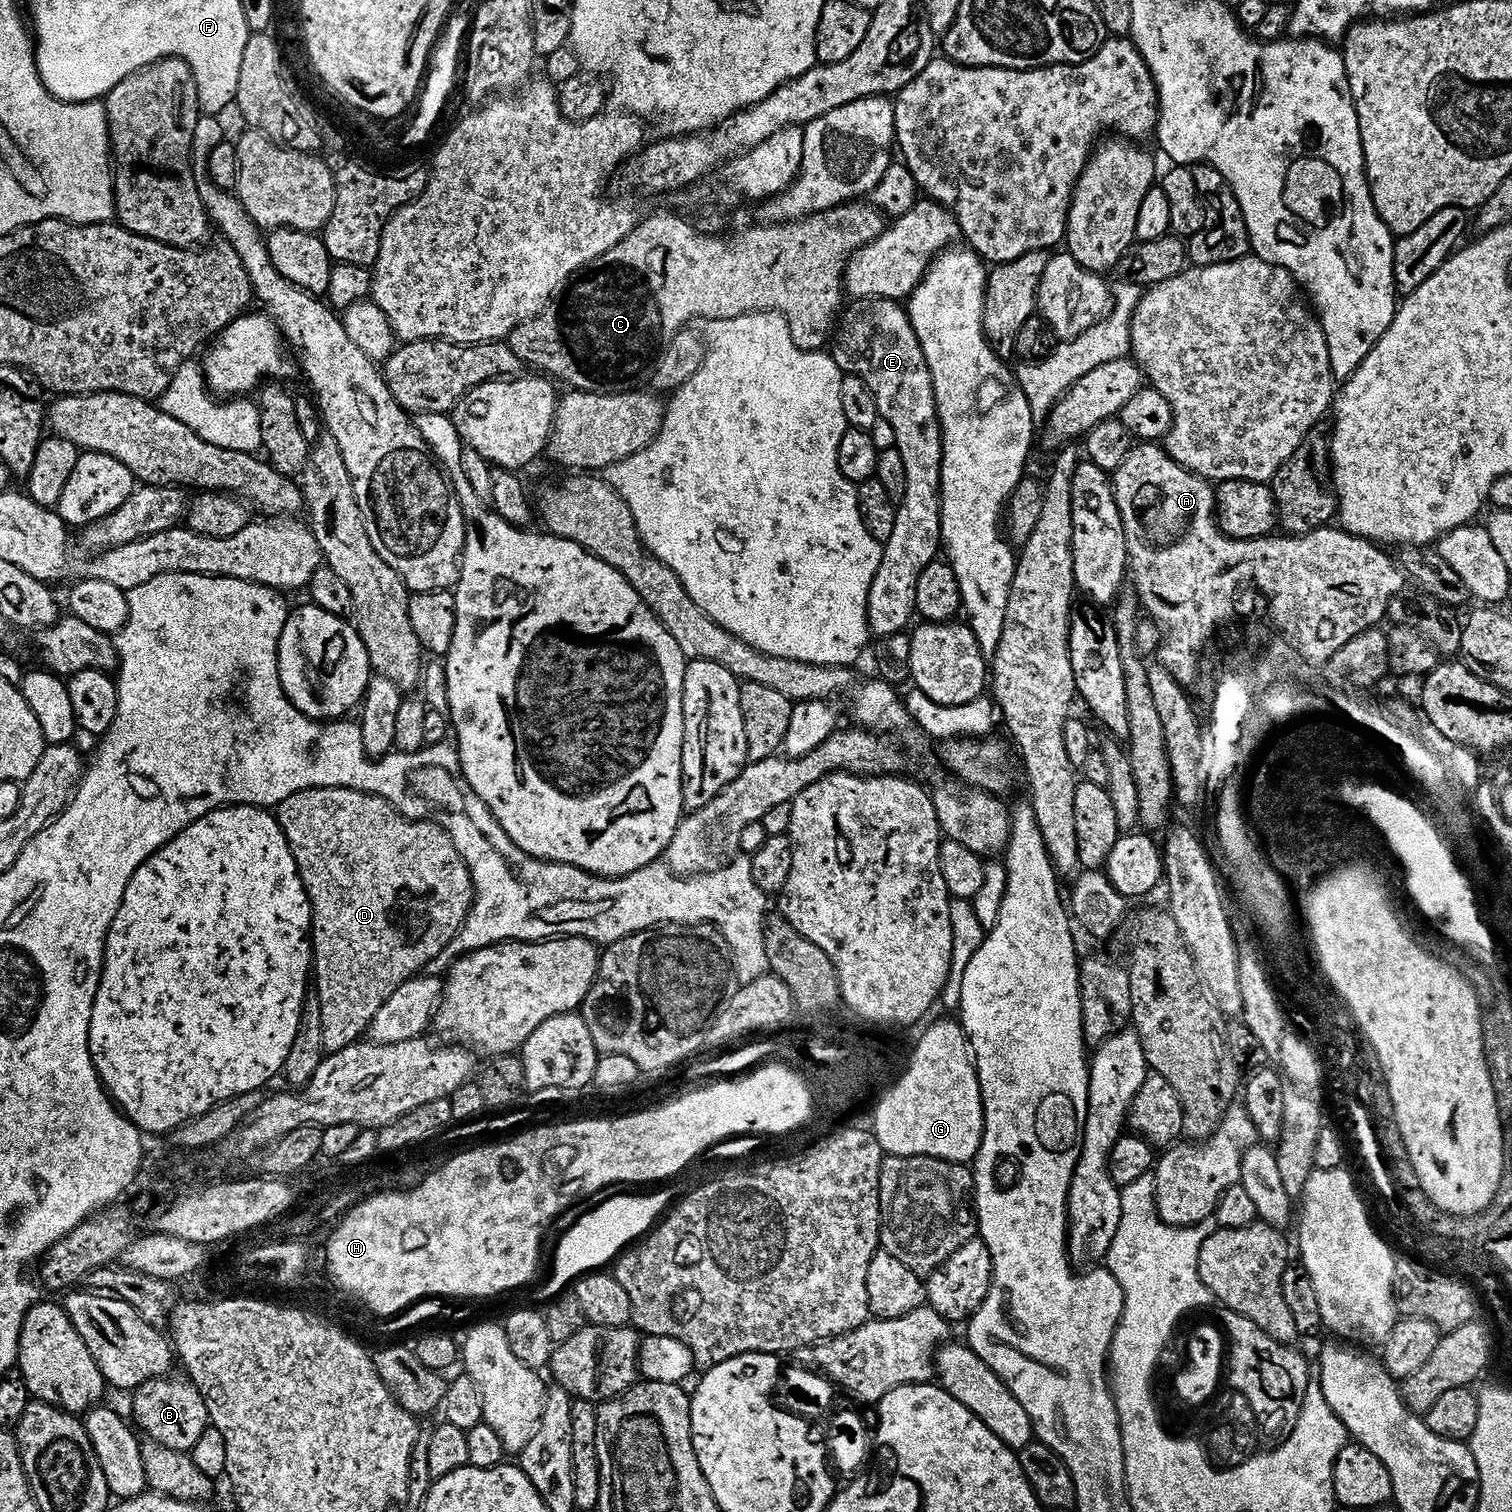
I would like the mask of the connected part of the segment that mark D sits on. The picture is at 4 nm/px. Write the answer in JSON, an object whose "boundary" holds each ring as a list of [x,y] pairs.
{"boundary":[[[307,788],[304,792],[295,792],[293,796],[286,798],[274,812],[274,819],[280,824],[285,838],[288,839],[303,886],[311,902],[313,918],[311,940],[320,940],[320,964],[323,964],[324,984],[318,988],[318,995],[320,995],[320,1020],[324,1023],[324,1052],[328,1054],[338,1052],[359,1041],[369,1031],[378,1010],[382,1009],[383,1004],[391,998],[396,988],[412,977],[421,975],[427,969],[424,967],[431,960],[438,959],[448,947],[451,949],[455,945],[456,940],[452,937],[452,933],[456,932],[457,925],[461,925],[461,919],[466,918],[466,912],[471,908],[472,886],[468,867],[452,848],[447,834],[443,829],[429,822],[413,822],[407,818],[403,824],[400,824],[400,820],[396,820],[396,816],[388,812],[391,806],[392,804],[383,796],[371,792],[356,792],[344,788]]]}

